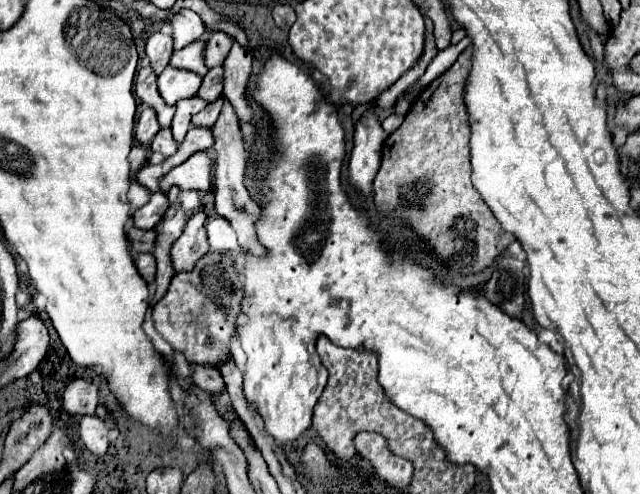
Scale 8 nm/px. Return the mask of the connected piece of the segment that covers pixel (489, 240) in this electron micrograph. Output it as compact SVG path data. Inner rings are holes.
M467 47L443 75L431 81L415 97L403 125L385 141L381 169L373 181L377 209L383 215L407 221L429 241L451 271L465 275L483 271L515 239L501 229L499 221L471 183L469 123L463 103L471 55L473 49Z

